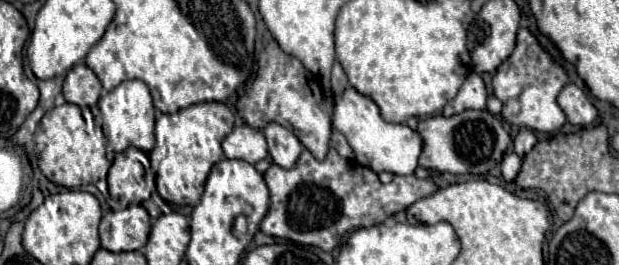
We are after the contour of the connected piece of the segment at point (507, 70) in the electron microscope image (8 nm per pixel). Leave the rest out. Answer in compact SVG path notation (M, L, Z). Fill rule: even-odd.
M521 28L517 34L517 46L513 54L503 62L493 76L493 94L501 100L503 122L519 128L529 128L533 132L553 134L565 124L565 112L557 104L557 94L567 84L567 72L559 66L549 52L539 44L539 40Z

